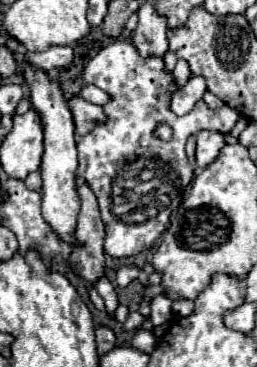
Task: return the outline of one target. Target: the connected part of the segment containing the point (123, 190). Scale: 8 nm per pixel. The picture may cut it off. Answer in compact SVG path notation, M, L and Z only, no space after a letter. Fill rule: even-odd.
M117 39L111 45L103 47L87 63L83 71L83 79L85 83L91 83L103 89L105 93L109 93L109 101L103 105L107 115L105 125L97 125L97 129L89 131L77 143L79 167L75 175L89 183L89 187L93 189L99 201L101 219L105 223L105 253L109 253L111 257L131 257L155 245L159 235L167 229L171 213L177 211L183 201L183 193L193 179L193 165L185 155L187 139L199 133L201 129L219 131L223 134L230 133L239 119L239 113L227 105L221 109L211 109L207 107L205 101L199 101L191 113L177 117L169 109L169 101L175 95L173 73L165 69L163 57L157 57L157 55L141 57L139 49L133 45L133 39ZM161 121L169 121L169 125L173 127L173 139L167 143L153 137L153 129Z

